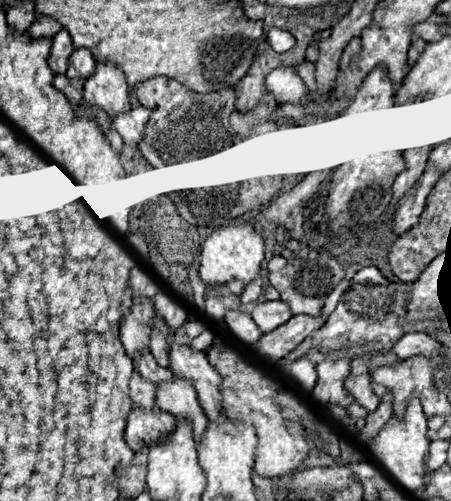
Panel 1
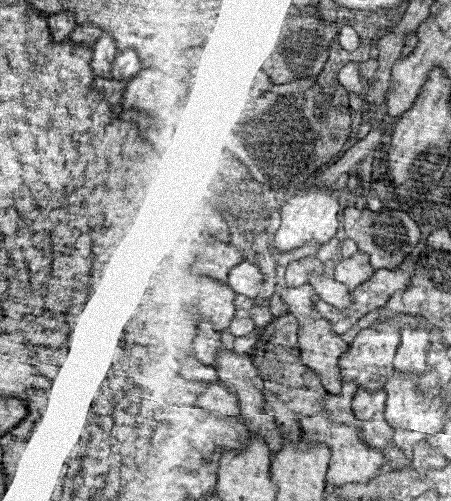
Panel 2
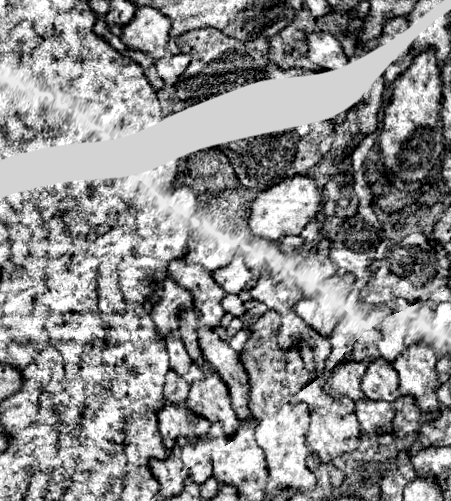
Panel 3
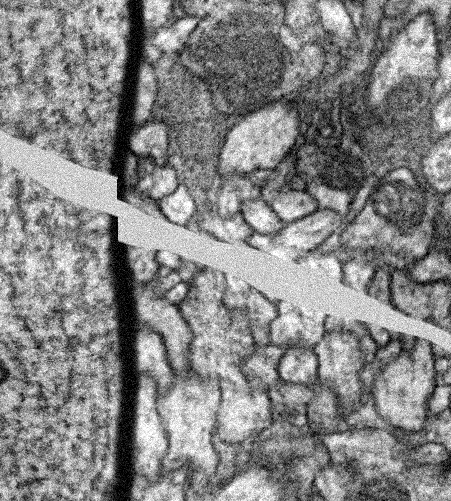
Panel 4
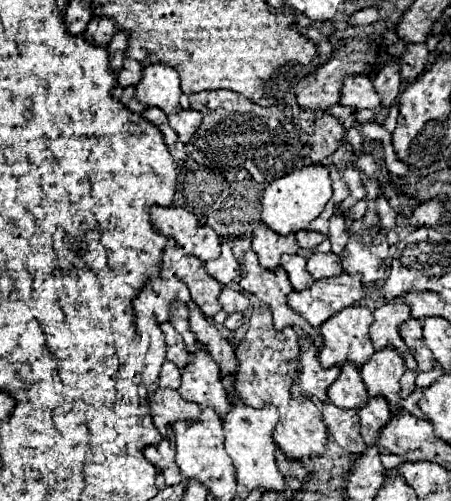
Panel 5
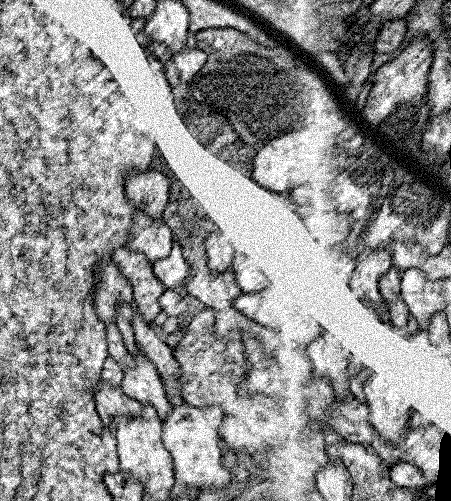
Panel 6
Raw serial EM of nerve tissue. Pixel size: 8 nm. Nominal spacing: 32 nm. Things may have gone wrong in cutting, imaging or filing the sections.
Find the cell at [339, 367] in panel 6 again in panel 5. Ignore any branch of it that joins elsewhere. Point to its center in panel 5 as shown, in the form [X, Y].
[381, 374]

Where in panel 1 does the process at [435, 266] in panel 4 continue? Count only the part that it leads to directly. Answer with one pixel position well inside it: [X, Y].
[412, 345]

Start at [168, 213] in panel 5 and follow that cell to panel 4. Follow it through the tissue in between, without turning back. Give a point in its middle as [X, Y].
[151, 140]

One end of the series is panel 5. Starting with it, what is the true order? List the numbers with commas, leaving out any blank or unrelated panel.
5, 6, 3, 4, 1, 2

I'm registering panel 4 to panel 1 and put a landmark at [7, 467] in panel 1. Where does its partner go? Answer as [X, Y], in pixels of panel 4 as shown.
[23, 423]

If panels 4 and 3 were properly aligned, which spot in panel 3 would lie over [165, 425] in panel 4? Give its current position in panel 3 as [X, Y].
[264, 456]

